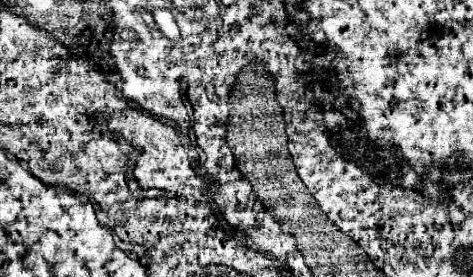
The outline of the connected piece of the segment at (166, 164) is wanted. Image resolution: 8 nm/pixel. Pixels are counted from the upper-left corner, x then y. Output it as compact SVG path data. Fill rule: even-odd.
M141 111L129 113L125 117L115 115L107 121L107 125L109 125L109 129L127 137L134 147L141 146L141 155L137 157L137 165L133 171L133 175L141 187L145 187L145 189L155 187L155 189L171 191L171 169L193 169L190 159L185 155L177 131L173 127L165 125L163 121L155 119L153 115L141 113Z

